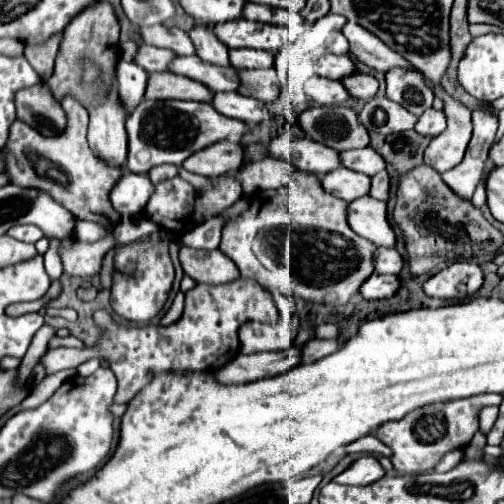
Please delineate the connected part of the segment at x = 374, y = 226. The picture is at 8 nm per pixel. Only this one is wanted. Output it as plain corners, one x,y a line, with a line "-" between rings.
369,195
351,201
347,205
347,223
357,235
369,239
377,247
395,245
395,233
387,221
385,201
373,199

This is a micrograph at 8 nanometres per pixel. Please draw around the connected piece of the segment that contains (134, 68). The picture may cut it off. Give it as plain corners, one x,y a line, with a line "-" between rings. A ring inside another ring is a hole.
119,61
117,65
117,95
121,105
129,111
139,105
147,85
147,71
129,61

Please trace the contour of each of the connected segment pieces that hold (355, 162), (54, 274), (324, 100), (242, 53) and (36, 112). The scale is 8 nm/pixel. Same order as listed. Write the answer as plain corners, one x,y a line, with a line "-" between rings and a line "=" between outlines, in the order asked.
371,147
363,149
351,149
351,151
341,151
339,161
343,167
353,169
353,171
373,176
378,172
386,169
386,163
375,153
=
49,239
49,249
43,257
45,257
45,269
47,269
49,277
59,279
63,273
63,263
59,257
59,241
57,239
=
313,75
305,83
305,93
317,105
343,105
349,99
345,87
339,81
331,81
317,75
=
229,49
229,61
235,69
273,67
273,53
263,53
257,49
=
43,81
19,89
15,95
15,109
17,119
31,125
41,135
57,135
65,129
65,111

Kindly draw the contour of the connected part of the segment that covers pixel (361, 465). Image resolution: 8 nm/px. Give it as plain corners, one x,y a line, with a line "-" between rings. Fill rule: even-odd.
371,455
359,457
349,465
343,473
339,473
333,481
339,485
369,485
385,475
385,469
379,465
379,461

